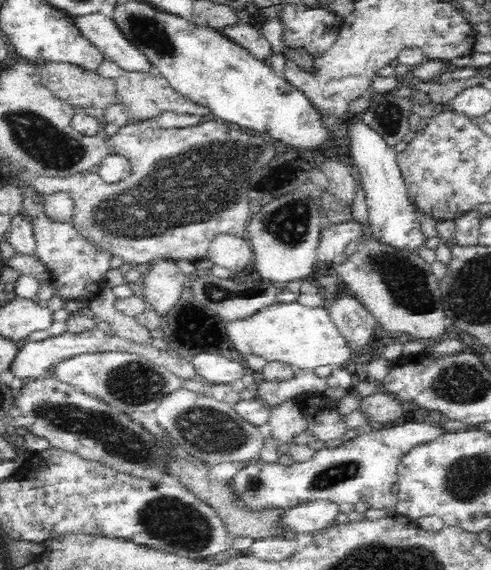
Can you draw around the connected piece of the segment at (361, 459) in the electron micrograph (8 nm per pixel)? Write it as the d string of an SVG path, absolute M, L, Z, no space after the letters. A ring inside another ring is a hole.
M410 421L403 425L388 425L381 429L371 430L367 428L363 435L358 435L351 440L334 448L323 448L315 451L313 457L307 461L294 462L292 465L281 465L281 463L265 463L265 461L252 461L247 463L233 477L235 494L239 502L245 504L245 508L290 508L301 505L303 502L315 500L329 500L339 505L341 503L357 503L364 501L367 507L383 509L386 507L395 511L396 495L391 492L391 487L398 480L399 460L414 445L429 441L447 431L431 421L423 423Z

